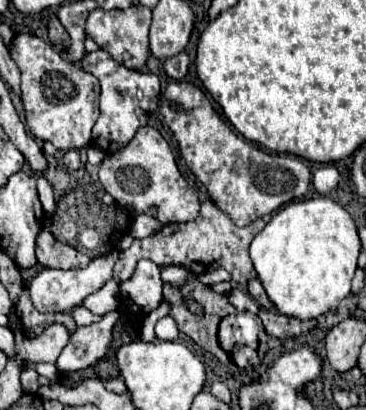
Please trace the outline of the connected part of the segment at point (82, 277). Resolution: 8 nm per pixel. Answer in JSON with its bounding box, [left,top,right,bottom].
[29,250,119,312]

